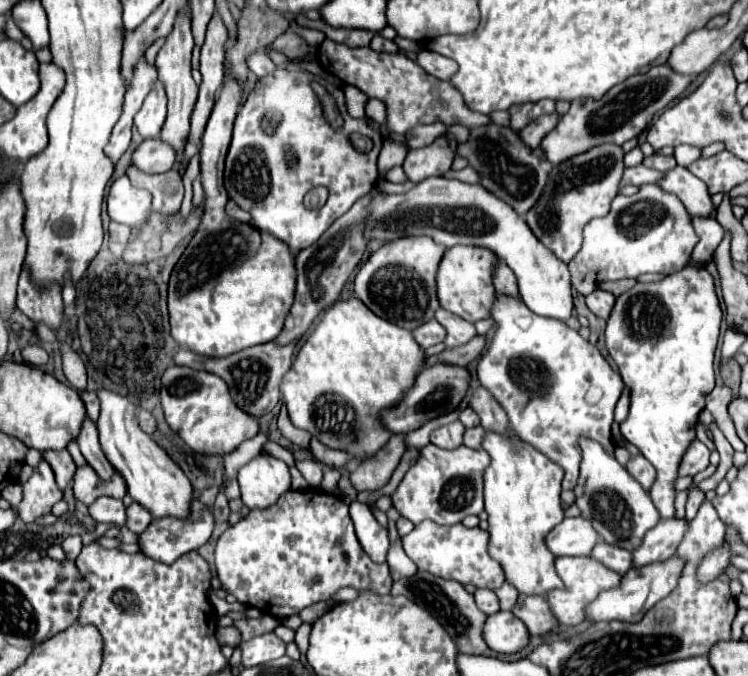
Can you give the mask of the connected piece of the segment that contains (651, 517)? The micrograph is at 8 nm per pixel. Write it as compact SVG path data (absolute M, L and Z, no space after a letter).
M582 440L582 464L580 464L580 480L574 490L576 504L582 510L582 516L590 520L596 532L602 536L604 542L634 550L638 542L642 542L642 534L654 528L660 522L660 514L652 504L650 494L638 486L638 482L628 474L624 466L618 464L614 456L610 456L598 442Z

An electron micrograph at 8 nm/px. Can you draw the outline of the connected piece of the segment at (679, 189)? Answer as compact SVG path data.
M676 166L674 170L666 172L666 178L660 182L660 188L666 192L676 194L690 216L710 216L714 212L714 204L706 184L702 184L690 170Z

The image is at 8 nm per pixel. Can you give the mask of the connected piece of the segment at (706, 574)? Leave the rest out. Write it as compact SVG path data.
M724 540L720 550L712 550L700 564L698 568L698 580L700 582L710 582L718 576L726 573L730 566L730 548Z

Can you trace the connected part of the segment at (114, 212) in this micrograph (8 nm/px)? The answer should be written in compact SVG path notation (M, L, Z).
M120 176L110 186L106 208L114 222L140 228L150 212L150 194L134 188L126 176Z

